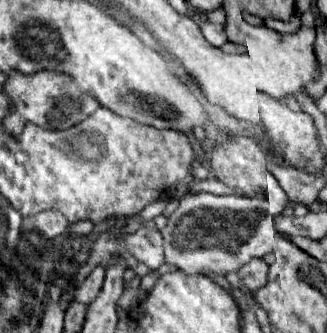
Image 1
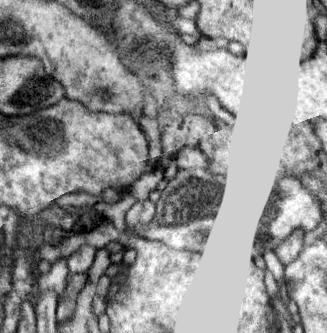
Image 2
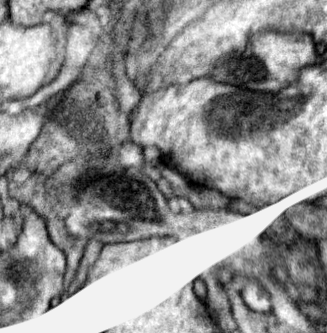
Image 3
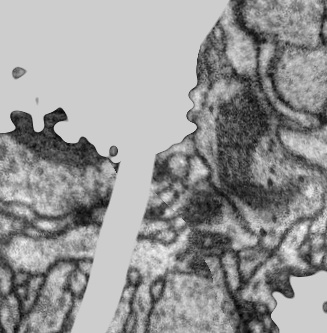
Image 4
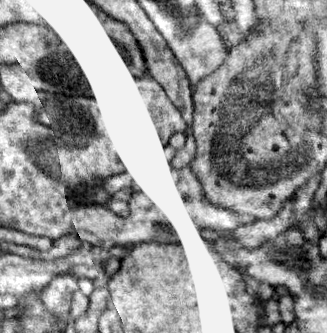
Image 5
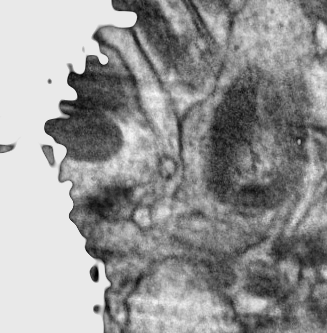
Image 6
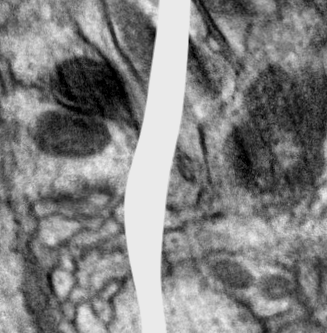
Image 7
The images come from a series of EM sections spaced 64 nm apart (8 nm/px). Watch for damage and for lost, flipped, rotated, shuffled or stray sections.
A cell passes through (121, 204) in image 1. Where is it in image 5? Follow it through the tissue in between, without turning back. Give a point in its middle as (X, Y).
(56, 184)

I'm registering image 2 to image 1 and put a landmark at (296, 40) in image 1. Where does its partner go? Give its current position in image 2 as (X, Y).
(314, 70)

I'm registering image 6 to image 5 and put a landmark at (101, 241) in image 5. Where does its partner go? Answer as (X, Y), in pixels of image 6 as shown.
(123, 252)

